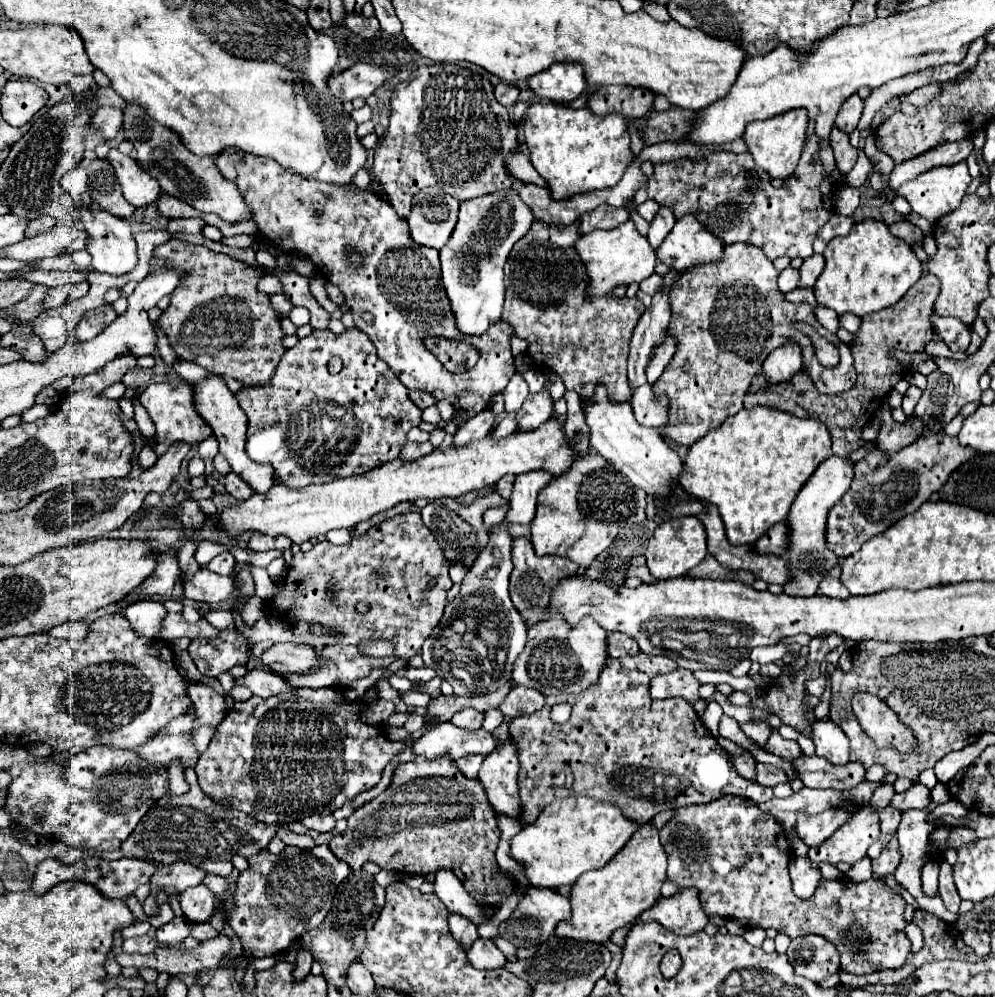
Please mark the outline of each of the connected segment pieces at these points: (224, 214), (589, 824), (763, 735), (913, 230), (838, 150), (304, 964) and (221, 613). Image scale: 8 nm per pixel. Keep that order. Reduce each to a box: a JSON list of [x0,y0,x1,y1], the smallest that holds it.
[[122,104,250,224],[510,796,636,886],[742,722,770,746],[888,220,922,244],[830,128,856,174],[294,948,312,980],[204,610,234,630]]

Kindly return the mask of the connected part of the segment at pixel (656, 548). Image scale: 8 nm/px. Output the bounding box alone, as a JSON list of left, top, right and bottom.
[644,516,706,580]

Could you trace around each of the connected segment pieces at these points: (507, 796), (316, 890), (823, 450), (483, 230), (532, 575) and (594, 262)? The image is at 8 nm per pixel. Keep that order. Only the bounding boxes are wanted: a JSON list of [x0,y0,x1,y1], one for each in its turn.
[[480,740,520,820],[226,846,350,958],[680,406,832,544],[440,188,532,336],[510,538,578,624],[576,220,656,296]]

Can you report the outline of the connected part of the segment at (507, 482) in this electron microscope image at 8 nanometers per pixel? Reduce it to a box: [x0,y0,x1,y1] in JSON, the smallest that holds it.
[496,476,514,498]

